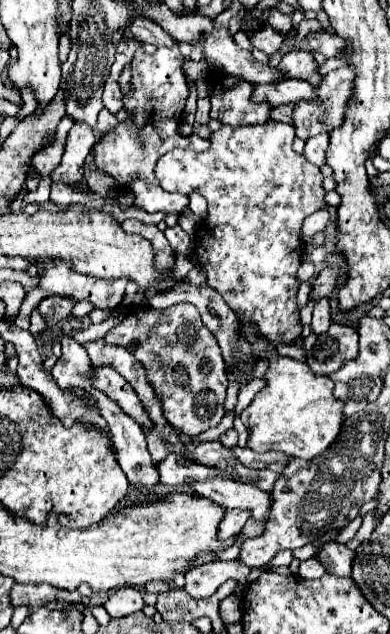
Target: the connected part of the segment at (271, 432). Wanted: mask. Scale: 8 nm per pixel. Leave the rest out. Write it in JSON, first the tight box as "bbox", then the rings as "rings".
{"bbox":[241,323,343,459],"rings":[[[243,323],[243,331],[253,345],[253,355],[267,357],[269,369],[265,373],[267,387],[261,389],[251,405],[241,413],[243,425],[249,429],[247,447],[253,451],[283,451],[289,457],[313,459],[329,449],[339,437],[343,425],[343,407],[333,395],[333,381],[329,377],[313,375],[309,365],[291,357],[277,355],[277,349],[267,347],[267,341],[257,337],[253,327]]]}

